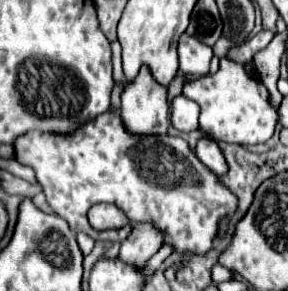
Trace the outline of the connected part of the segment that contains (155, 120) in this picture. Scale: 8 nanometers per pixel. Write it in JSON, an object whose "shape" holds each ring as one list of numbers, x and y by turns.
{"shape":[[147,67,131,81,125,83,121,93,119,115,127,131,135,135,165,135,169,129,169,101,167,87,159,85]]}

